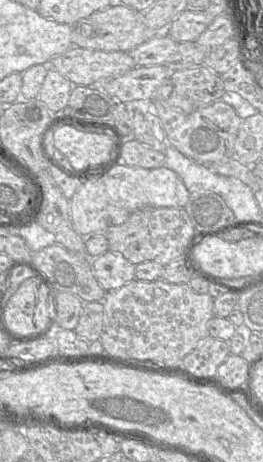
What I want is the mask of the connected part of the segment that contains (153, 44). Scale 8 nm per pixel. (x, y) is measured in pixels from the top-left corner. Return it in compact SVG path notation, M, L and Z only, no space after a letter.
M167 34L155 35L128 53L137 66L166 63L178 50L179 43Z

